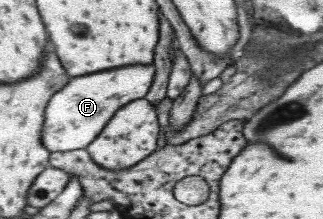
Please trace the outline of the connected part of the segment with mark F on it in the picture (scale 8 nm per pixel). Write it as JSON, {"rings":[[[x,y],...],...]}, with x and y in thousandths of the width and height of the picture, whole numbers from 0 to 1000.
{"rings":[[[467,292],[378,301],[226,356],[195,411],[170,416],[146,466],[124,612],[130,662],[152,699],[263,680],[365,493],[455,429],[474,352],[477,301]]]}

